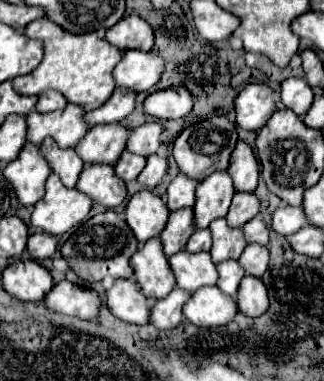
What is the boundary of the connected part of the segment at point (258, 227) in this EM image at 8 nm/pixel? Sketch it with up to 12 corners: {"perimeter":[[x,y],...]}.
{"perimeter":[[260,217],[244,227],[246,243],[268,245],[268,225]]}

